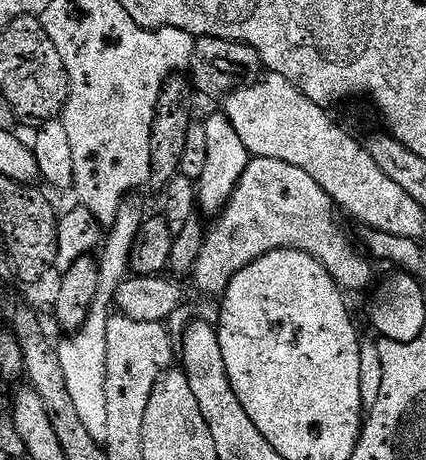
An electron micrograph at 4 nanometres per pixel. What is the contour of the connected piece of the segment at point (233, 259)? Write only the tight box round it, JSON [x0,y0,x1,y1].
[191,157,375,295]

